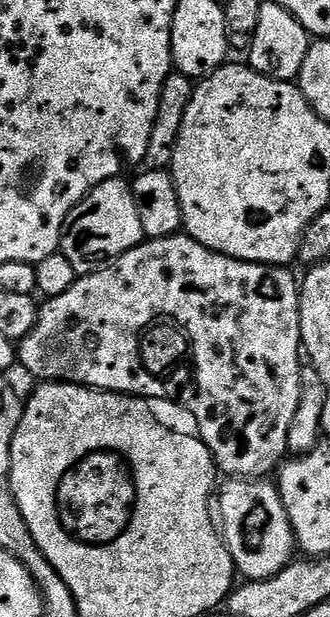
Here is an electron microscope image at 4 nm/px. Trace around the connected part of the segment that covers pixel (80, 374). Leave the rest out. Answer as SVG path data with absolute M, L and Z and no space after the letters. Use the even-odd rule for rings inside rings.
M185 233L170 235L166 239L146 239L128 253L113 260L97 271L81 276L68 289L68 293L51 295L39 306L38 320L16 347L16 359L22 367L30 367L29 376L62 376L82 382L96 383L98 386L139 391L144 398L162 398L172 395L186 403L193 416L202 425L201 432L209 440L206 450L210 453L215 468L226 477L270 477L288 455L288 429L292 417L300 405L301 375L304 370L304 348L302 330L298 324L298 297L300 283L285 266L272 267L268 263L245 263L227 255L216 253L200 245Z

